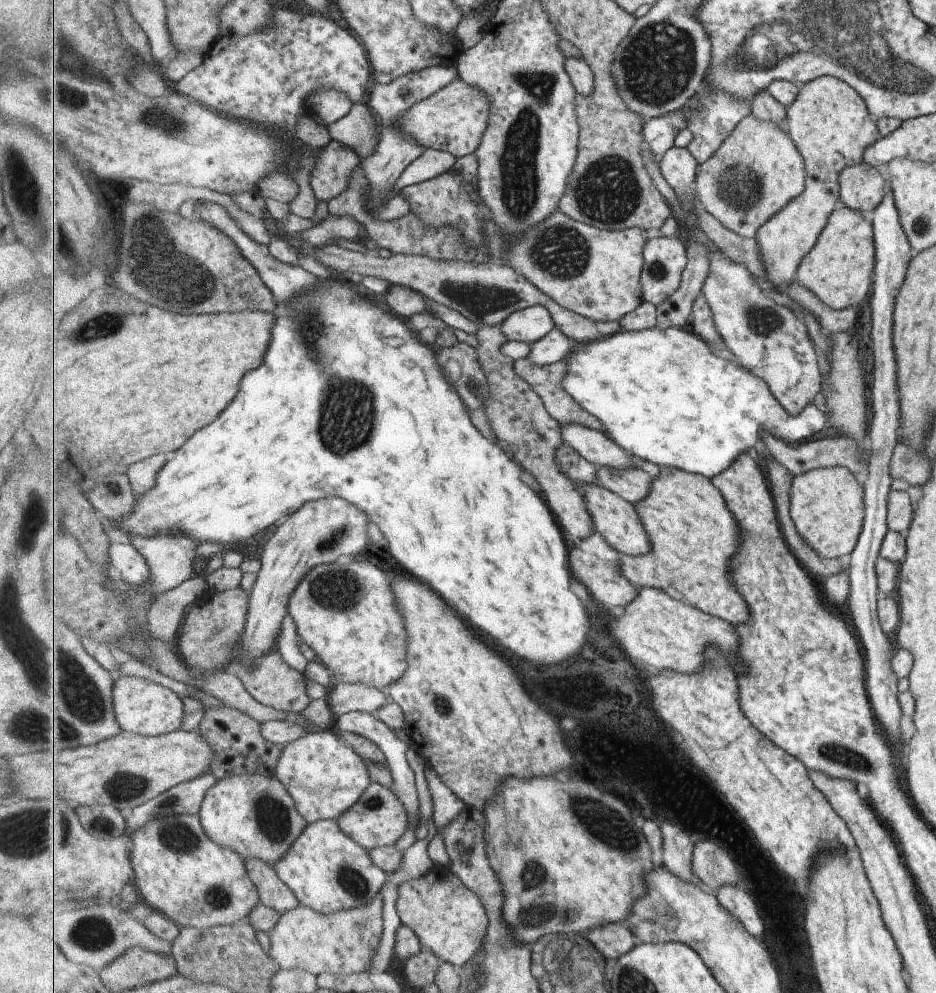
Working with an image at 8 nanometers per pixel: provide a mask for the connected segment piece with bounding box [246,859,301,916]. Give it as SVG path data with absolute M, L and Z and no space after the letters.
M247 859L246 869L258 887L260 902L275 909L281 916L301 904L291 887L283 882L278 871L270 864L259 859Z

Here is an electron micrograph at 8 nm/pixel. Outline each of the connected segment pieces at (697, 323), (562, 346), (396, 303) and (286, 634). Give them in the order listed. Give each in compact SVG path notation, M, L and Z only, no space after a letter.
M703 294L696 298L690 318L689 324L693 332L697 333L707 344L718 344L722 349L727 348L724 338L718 331L709 301Z
M555 327L541 341L531 343L527 355L536 365L547 366L563 361L574 349L576 342Z
M391 285L385 298L391 312L405 320L415 314L430 313L430 304L424 294L405 285Z
M288 614L285 617L283 626L279 630L279 638L277 638L276 652L284 656L286 661L294 667L297 672L305 674L307 670L307 658L303 656L300 647L300 636L296 620Z

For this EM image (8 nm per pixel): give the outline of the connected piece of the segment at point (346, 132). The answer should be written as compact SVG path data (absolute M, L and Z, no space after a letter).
M354 103L346 117L327 128L331 138L354 149L361 162L376 154L382 139L381 121L368 103Z

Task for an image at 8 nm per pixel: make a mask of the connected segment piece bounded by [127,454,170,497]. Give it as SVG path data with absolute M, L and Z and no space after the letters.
M160 454L131 465L127 476L130 478L136 497L142 497L155 486L157 476L169 461L169 455Z

